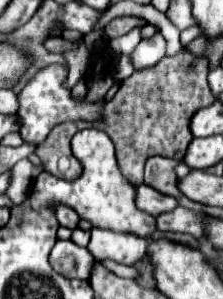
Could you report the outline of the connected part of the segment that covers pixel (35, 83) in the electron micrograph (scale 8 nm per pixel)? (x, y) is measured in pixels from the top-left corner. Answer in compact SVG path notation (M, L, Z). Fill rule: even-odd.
M49 64L43 70L39 70L25 84L25 88L19 92L19 96L17 96L17 100L19 100L17 116L21 118L21 138L23 138L23 142L37 146L61 122L77 122L77 120L97 122L97 120L103 120L105 98L101 98L97 102L87 102L85 98L73 98L71 90L65 88L65 80L67 80L67 66Z

